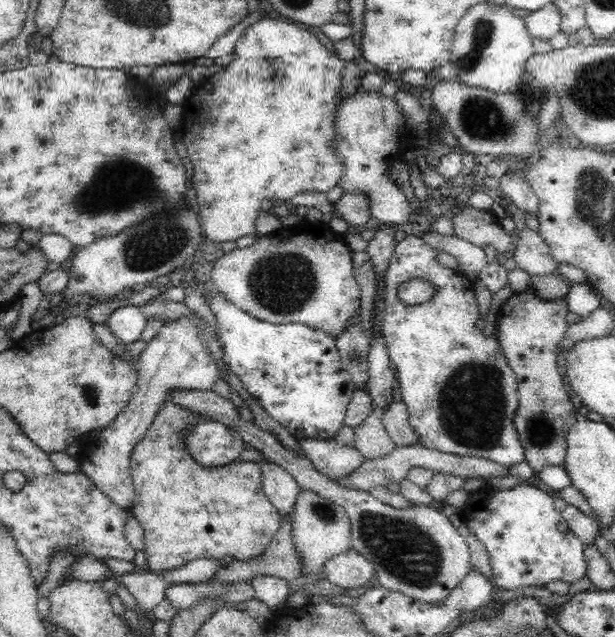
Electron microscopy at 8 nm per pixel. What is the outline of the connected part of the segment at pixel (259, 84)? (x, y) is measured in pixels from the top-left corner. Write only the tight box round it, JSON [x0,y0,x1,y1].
[183,18,344,243]

